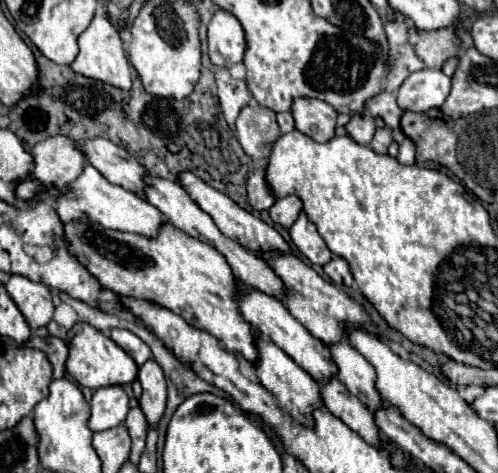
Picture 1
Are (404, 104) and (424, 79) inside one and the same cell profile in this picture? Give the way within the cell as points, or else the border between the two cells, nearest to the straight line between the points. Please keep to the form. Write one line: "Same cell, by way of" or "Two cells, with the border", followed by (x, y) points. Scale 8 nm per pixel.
Same cell, by way of (418, 91)

